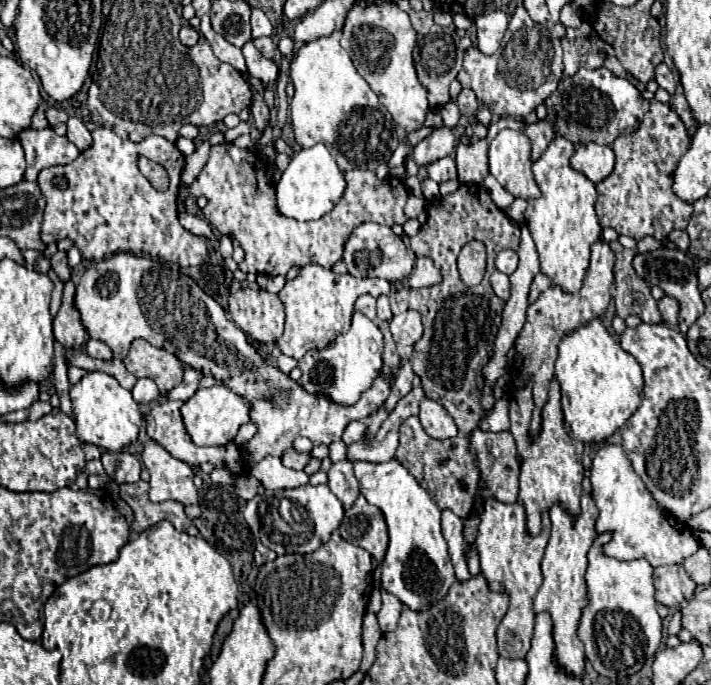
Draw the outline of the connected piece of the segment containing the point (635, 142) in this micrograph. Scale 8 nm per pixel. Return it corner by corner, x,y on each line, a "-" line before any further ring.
644,100
642,108
646,114
640,128
632,136
618,136
610,144
616,154
616,166
606,180
596,184
596,214
602,228
614,228
634,240
652,236
662,242
672,230
684,230
692,214
692,204
678,198
672,190
674,168
688,152
690,138
670,106
658,100

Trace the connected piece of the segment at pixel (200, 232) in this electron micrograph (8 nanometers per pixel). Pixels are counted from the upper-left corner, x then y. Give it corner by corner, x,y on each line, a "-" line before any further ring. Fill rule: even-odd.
182,212
182,214
180,214
180,224
182,224
186,230
190,230
192,234
196,234
196,236
202,236
202,238
206,238
206,240
216,240
210,224
208,224
206,220
198,218
198,216
192,216
192,214
188,214
188,212

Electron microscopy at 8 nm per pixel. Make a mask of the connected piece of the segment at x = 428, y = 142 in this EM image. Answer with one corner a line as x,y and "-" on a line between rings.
442,126
414,146
414,160
418,162
418,166
426,166
430,164
430,160
438,160
442,156
452,154
454,148
456,148
456,140
452,130

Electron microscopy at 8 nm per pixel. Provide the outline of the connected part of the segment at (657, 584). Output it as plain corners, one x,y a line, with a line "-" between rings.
680,564
672,566
658,566
654,568
654,588
656,588
656,602
664,606
678,608
684,600
690,600
694,594
694,580
688,578

